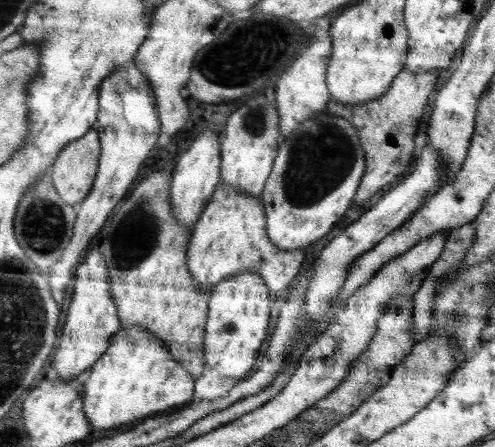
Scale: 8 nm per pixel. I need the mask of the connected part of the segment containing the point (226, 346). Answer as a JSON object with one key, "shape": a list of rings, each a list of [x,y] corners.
{"shape":[[[242,272],[218,282],[209,296],[204,358],[206,370],[218,370],[226,378],[248,377],[256,368],[255,359],[261,355],[260,346],[266,340],[273,302],[266,284],[254,272]]]}

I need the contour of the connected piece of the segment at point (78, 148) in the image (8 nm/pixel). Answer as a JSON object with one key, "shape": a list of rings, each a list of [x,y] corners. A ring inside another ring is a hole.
{"shape":[[[88,130],[82,138],[66,144],[50,168],[54,188],[66,204],[78,206],[90,192],[98,172],[101,144],[98,131]]]}

